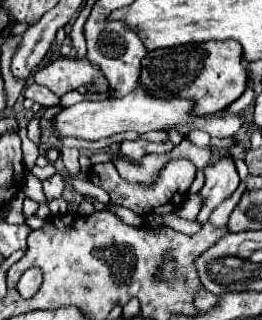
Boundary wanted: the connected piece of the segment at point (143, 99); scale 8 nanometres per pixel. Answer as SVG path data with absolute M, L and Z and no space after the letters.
M139 88L131 92L129 96L123 96L119 100L101 100L101 102L79 102L71 108L63 108L53 120L51 120L51 130L53 134L57 132L57 138L73 136L73 138L83 138L83 140L103 140L127 130L135 132L149 132L149 130L167 130L167 128L177 128L181 132L189 132L193 128L209 132L213 138L225 138L233 136L243 124L243 118L239 114L211 114L211 116L195 116L193 114L193 104L189 100L161 100L155 96L149 96L147 92L141 92Z

